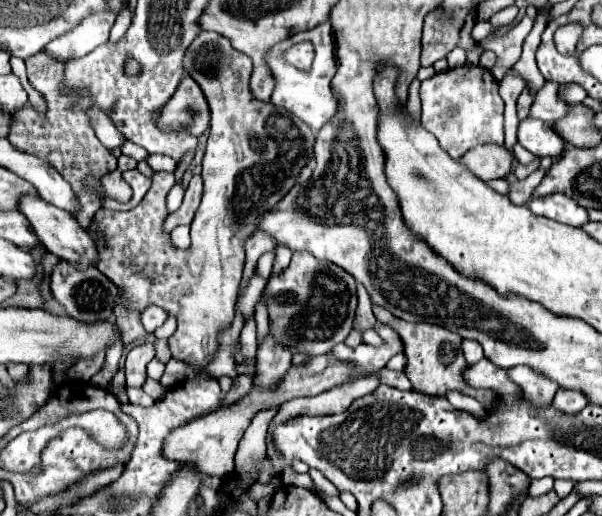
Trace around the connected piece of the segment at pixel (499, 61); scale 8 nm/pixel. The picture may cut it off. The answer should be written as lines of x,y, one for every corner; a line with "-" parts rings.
524,16
520,24
516,24
508,34
496,34
492,38
484,38
480,44
484,44
484,48
492,50
496,54
496,64
492,66
492,72
496,74
496,80
500,82
506,74
508,68
512,68
522,52
522,42
528,36
528,32
532,30
536,18

